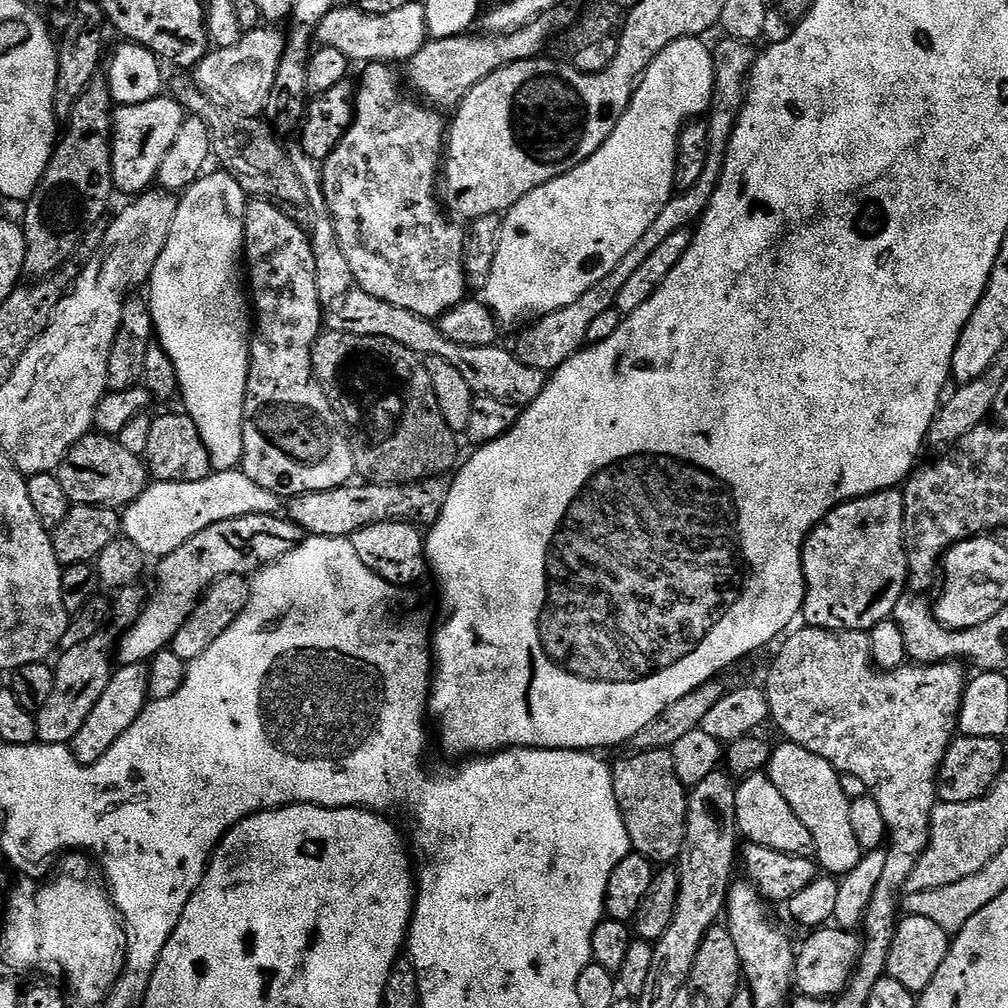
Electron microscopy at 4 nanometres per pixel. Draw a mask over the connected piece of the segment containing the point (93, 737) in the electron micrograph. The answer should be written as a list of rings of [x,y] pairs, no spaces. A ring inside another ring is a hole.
[[[147,663],[117,667],[113,671],[110,686],[106,686],[106,694],[102,694],[98,706],[94,706],[90,718],[86,718],[86,726],[82,726],[82,730],[76,735],[76,759],[82,764],[99,764],[102,757],[108,755],[113,744],[143,715],[150,700],[151,688],[152,675]]]

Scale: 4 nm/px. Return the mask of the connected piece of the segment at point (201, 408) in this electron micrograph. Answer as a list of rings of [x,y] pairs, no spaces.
[[[229,171],[207,173],[185,189],[176,208],[174,226],[152,271],[150,307],[158,343],[174,362],[185,413],[198,426],[215,471],[237,469],[244,454],[246,397],[251,375],[252,312],[242,275],[244,219],[250,203],[245,185]]]

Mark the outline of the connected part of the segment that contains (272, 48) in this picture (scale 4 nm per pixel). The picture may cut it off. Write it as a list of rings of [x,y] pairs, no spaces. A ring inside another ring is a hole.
[[[257,26],[245,31],[234,46],[216,48],[203,56],[195,65],[194,77],[208,92],[228,99],[243,112],[260,114],[267,109],[276,87],[276,73],[285,47],[285,37],[280,37],[272,28]]]

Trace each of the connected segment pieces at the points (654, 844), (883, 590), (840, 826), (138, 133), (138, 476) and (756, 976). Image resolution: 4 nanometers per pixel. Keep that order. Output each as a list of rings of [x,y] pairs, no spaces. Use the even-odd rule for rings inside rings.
[[[659,748],[629,757],[621,768],[615,769],[614,786],[633,849],[649,858],[672,856],[686,844],[689,789],[676,771],[676,760],[671,751]]]
[[[885,490],[869,492],[867,496],[857,496],[855,500],[846,500],[836,505],[811,532],[808,533],[802,549],[802,567],[804,570],[804,603],[802,605],[802,620],[805,625],[813,628],[844,629],[850,632],[870,630],[878,622],[889,619],[893,615],[896,603],[904,592],[904,583],[910,580],[908,569],[908,554],[904,546],[904,497],[899,491]]]
[[[791,742],[776,744],[767,775],[784,791],[784,797],[812,835],[819,867],[828,874],[843,874],[860,864],[862,849],[850,820],[852,800],[844,793],[841,773],[829,760],[814,754],[811,748]]]
[[[161,94],[155,96],[150,102],[130,104],[121,107],[114,116],[114,151],[112,154],[112,179],[115,187],[131,194],[143,194],[157,183],[162,162],[176,145],[180,132],[184,129],[186,119],[185,108],[173,99],[171,95]]]
[[[89,434],[82,439],[68,452],[66,463],[59,469],[58,475],[64,488],[68,491],[69,501],[77,504],[102,504],[105,506],[127,506],[137,500],[144,492],[150,480],[150,472],[145,461],[134,455],[126,446],[122,446],[119,439],[111,435]]]
[[[751,882],[733,883],[726,905],[726,924],[732,930],[732,937],[738,946],[743,975],[754,989],[769,992],[776,1000],[784,1000],[788,991],[793,991],[796,978],[797,945],[772,921],[765,897]]]

